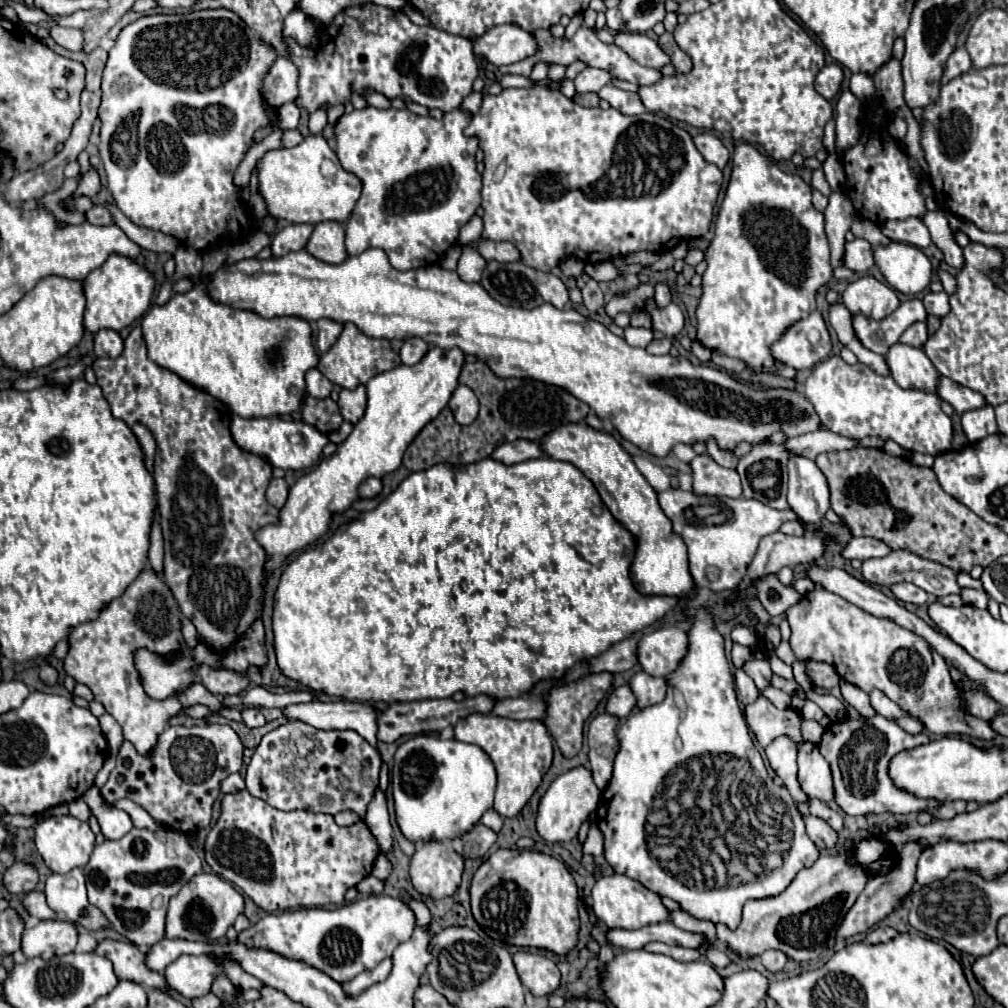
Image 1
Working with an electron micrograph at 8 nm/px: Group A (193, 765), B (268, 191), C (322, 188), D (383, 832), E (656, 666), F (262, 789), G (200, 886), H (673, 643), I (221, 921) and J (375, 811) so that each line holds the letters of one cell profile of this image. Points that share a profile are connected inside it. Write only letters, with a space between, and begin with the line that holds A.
A
B C
D J
E H
F
G I

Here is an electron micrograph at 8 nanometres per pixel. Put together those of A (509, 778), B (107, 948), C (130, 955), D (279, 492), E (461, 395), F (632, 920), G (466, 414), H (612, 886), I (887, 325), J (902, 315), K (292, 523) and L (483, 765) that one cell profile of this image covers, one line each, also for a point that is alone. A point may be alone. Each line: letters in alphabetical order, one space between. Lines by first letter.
A
B C
D
E G
F H
I J
K
L

